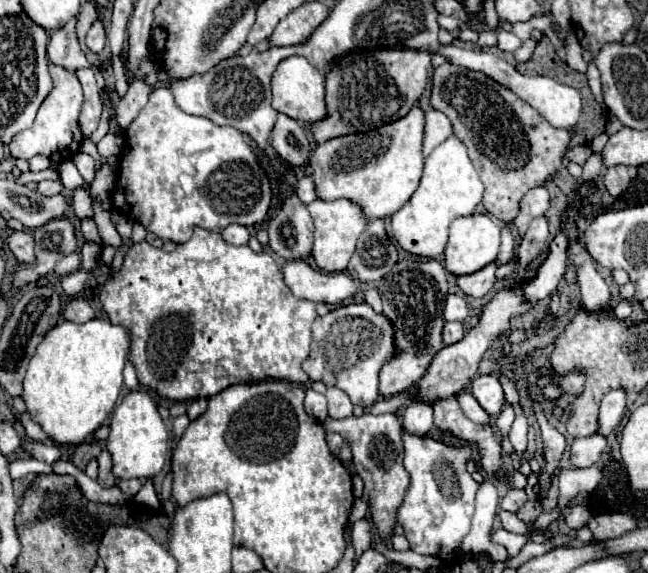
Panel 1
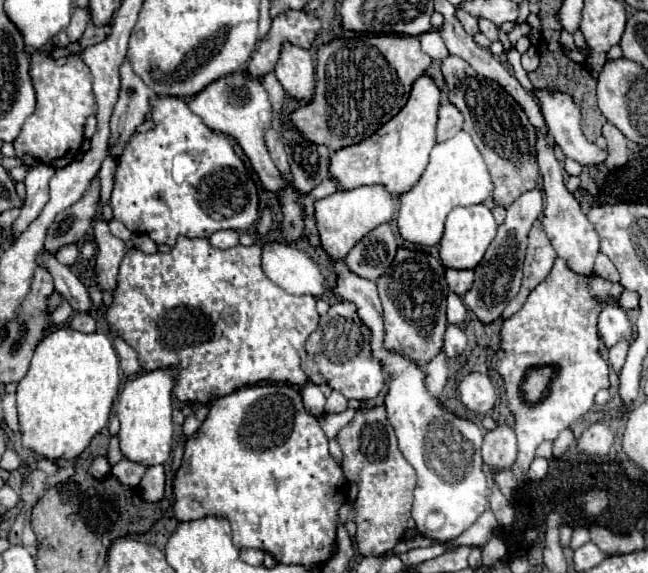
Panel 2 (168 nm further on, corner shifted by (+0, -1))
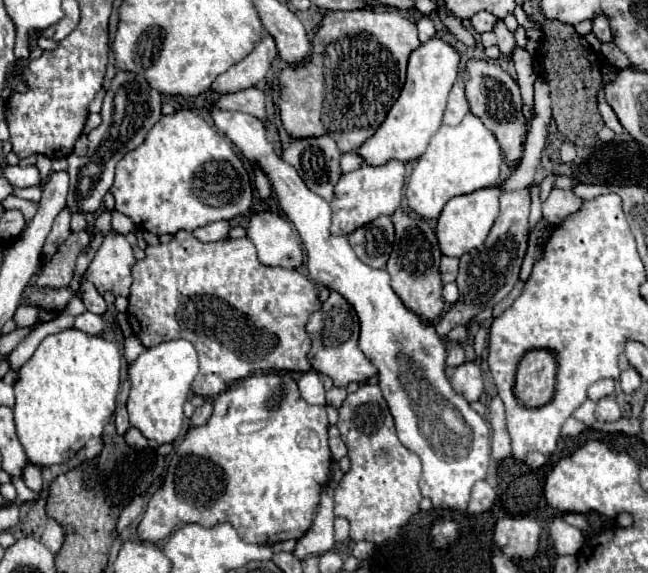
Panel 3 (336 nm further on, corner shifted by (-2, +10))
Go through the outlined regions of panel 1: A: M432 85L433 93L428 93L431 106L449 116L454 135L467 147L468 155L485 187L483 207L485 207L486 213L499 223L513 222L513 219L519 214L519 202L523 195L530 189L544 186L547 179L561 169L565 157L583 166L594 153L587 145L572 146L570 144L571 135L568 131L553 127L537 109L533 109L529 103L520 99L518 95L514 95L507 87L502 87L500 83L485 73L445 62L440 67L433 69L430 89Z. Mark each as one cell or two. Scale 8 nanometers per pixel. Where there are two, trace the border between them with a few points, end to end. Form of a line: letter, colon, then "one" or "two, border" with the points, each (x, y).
A: one

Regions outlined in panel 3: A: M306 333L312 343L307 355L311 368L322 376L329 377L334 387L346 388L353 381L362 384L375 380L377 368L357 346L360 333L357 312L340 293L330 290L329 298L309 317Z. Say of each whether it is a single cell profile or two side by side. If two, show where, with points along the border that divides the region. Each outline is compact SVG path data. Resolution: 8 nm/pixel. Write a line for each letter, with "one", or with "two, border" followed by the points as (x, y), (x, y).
A: one

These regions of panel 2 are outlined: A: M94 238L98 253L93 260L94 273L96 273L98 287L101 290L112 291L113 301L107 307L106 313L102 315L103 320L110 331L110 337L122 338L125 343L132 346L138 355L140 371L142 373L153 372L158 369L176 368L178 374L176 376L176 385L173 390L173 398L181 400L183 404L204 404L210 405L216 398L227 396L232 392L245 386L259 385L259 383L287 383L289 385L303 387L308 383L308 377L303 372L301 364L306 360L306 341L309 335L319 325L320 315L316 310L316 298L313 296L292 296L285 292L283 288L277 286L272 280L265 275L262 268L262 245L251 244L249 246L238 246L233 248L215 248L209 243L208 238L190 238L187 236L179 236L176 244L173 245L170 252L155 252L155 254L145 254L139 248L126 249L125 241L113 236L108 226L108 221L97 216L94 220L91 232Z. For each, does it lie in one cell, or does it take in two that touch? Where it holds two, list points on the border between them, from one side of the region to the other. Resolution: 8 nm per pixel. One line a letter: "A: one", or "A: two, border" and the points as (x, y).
A: two, border (127, 250), (118, 267), (114, 291)

